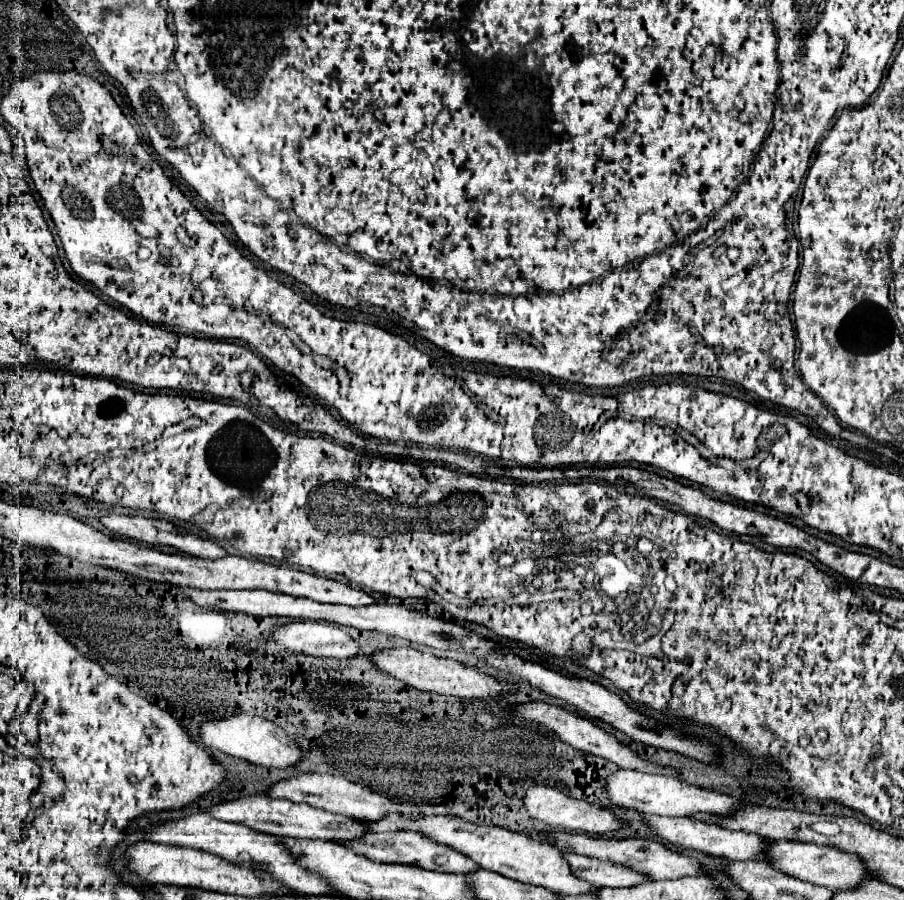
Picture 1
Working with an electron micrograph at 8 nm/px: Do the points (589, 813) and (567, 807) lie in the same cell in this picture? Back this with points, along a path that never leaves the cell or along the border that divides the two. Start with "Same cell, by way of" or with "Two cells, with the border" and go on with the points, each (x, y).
Same cell, by way of (579, 813)

